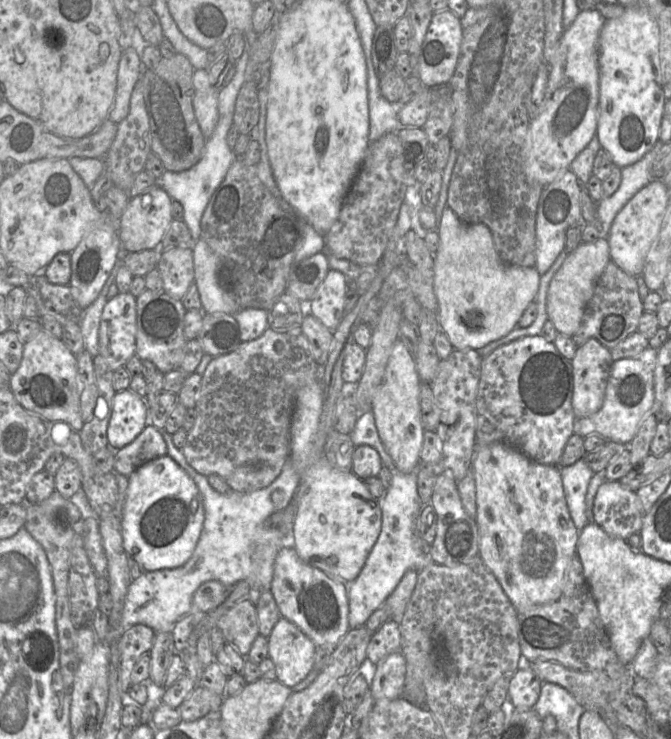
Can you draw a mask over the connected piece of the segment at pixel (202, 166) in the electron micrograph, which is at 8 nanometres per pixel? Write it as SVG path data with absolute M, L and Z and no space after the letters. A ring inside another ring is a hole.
M246 42L246 48L236 62L236 73L234 77L218 94L218 121L212 135L206 140L199 161L190 169L182 172L164 171L158 180L158 184L167 192L171 199L179 201L183 206L183 221L188 226L194 241L200 238L200 221L210 198L224 180L230 165L238 157L228 146L226 136L233 125L236 98L245 81L245 70L249 58L250 46Z

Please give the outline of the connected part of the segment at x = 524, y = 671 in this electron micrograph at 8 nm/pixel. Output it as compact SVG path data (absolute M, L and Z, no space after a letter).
M526 662L509 679L508 697L516 709L532 709L536 704L542 683Z

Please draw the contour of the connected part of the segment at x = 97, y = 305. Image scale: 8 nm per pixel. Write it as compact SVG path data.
M117 259L98 297L84 310L84 314L80 322L80 329L84 339L84 347L93 357L99 354L100 320L103 309L108 302L107 293L111 284L116 283L116 276L122 265L123 259Z

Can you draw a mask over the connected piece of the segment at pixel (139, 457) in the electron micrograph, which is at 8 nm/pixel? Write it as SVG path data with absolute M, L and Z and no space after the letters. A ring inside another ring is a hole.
M147 424L138 437L115 452L114 472L129 477L145 463L167 455L162 430Z

